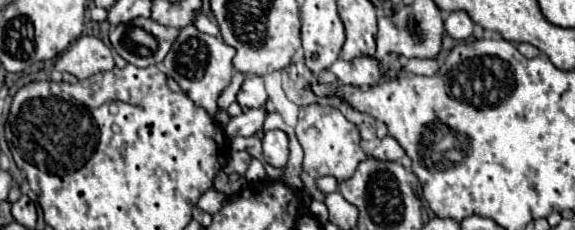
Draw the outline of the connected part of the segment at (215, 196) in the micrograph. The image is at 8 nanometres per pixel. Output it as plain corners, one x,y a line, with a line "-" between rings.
210,188
210,190
206,190
206,192
200,196
198,206
200,206
204,212
208,212
208,214
216,214
216,212
222,208
224,200
226,200
226,194
218,192
216,188

